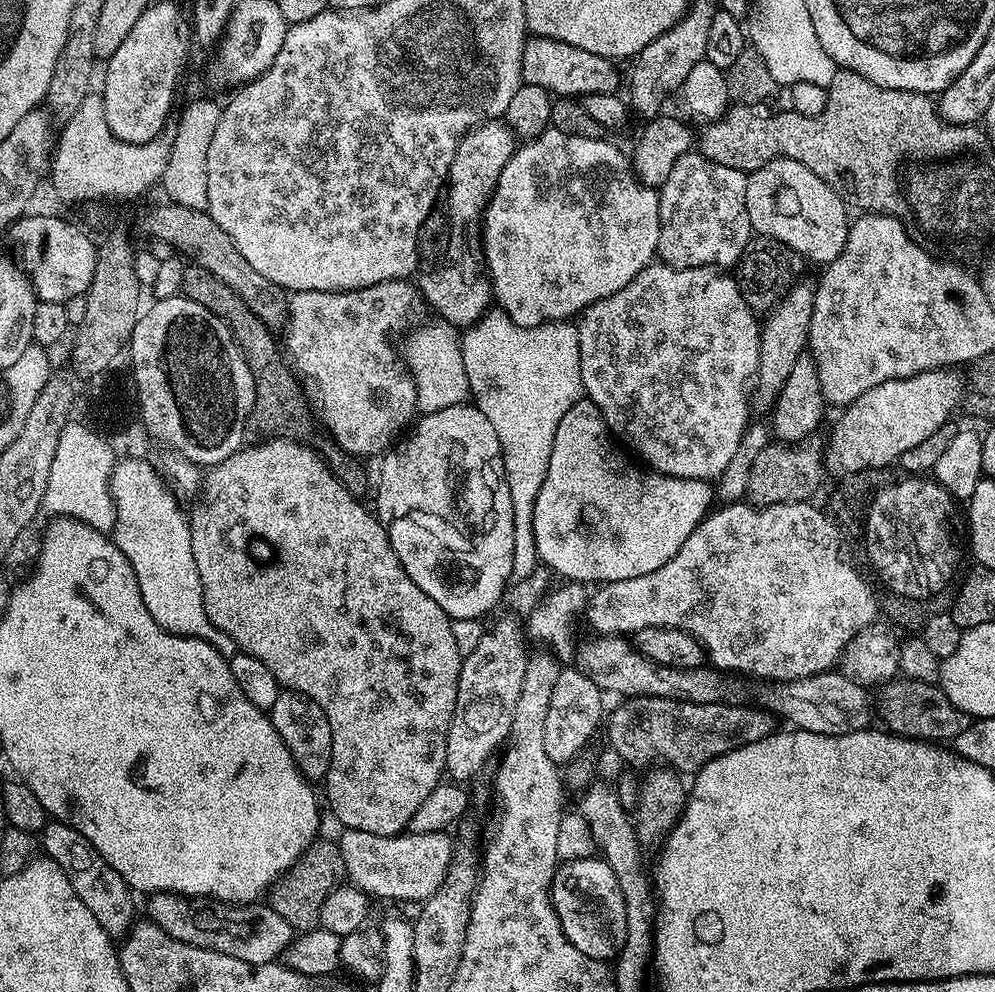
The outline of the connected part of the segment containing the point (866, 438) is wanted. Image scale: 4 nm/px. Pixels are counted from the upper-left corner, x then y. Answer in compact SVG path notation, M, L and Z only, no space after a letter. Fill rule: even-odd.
M941 366L929 372L919 372L906 378L898 378L890 382L882 382L874 386L862 400L856 400L847 405L840 416L840 421L832 428L832 433L826 440L826 451L831 455L832 468L851 469L862 468L866 464L883 464L896 456L898 452L904 453L904 448L911 447L917 441L923 442L930 438L934 430L953 419L952 411L959 409L962 404L962 376L959 371L948 366Z

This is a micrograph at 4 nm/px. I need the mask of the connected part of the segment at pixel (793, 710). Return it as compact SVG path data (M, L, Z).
M829 670L827 672L819 672L813 676L804 676L801 680L782 680L774 683L765 683L764 691L760 696L764 699L763 705L777 717L780 716L784 720L789 720L793 729L801 732L813 732L814 734L830 734L837 736L838 734L850 734L857 732L863 728L869 727L874 720L874 704L868 701L870 696L869 689L864 685L854 682L850 678L846 678L838 670Z

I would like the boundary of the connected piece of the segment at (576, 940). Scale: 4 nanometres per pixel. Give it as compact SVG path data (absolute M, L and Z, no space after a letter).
M581 858L561 863L552 876L552 909L568 941L593 958L615 958L624 944L624 903L618 878L603 858Z

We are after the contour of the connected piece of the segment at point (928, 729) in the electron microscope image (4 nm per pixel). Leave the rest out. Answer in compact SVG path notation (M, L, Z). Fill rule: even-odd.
M897 678L888 681L879 692L878 716L884 719L883 727L895 735L907 736L909 740L955 742L958 734L962 734L970 723L970 717L960 712L958 706L954 706L954 702L950 702L950 698L946 698L944 691L936 684Z

